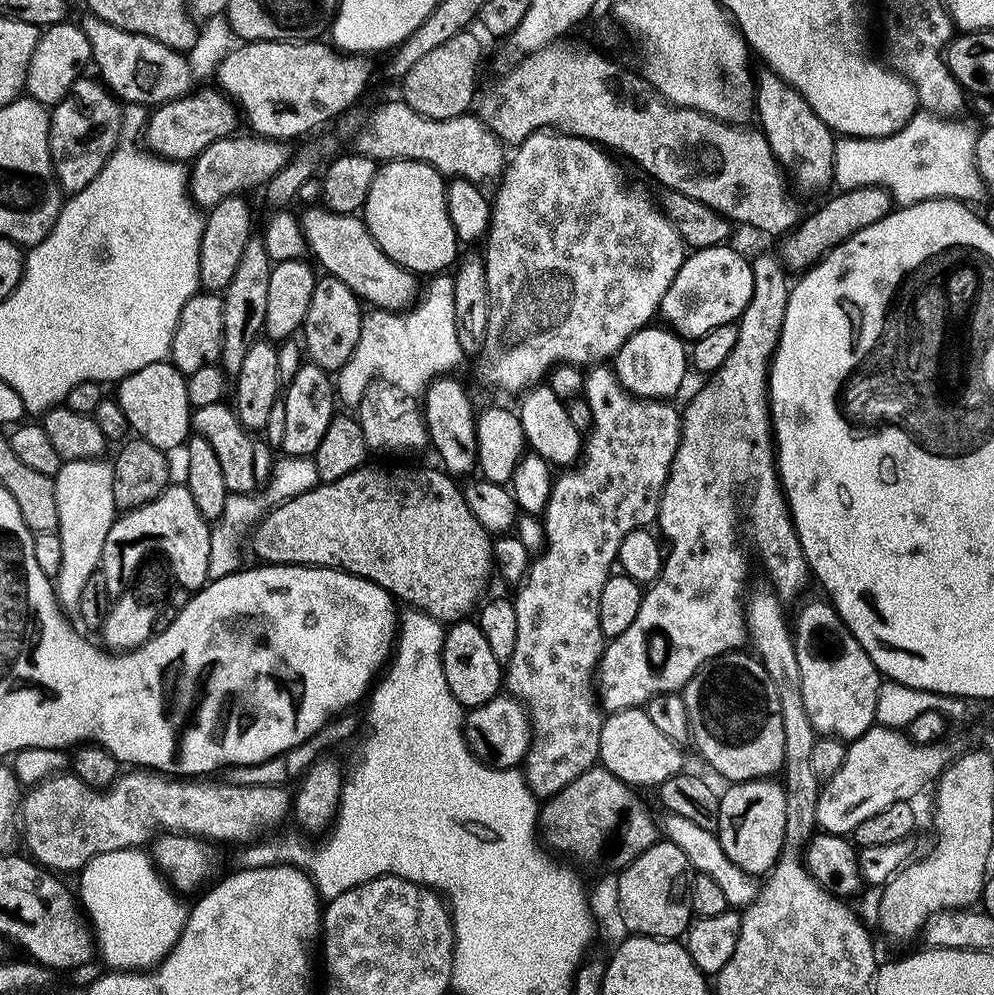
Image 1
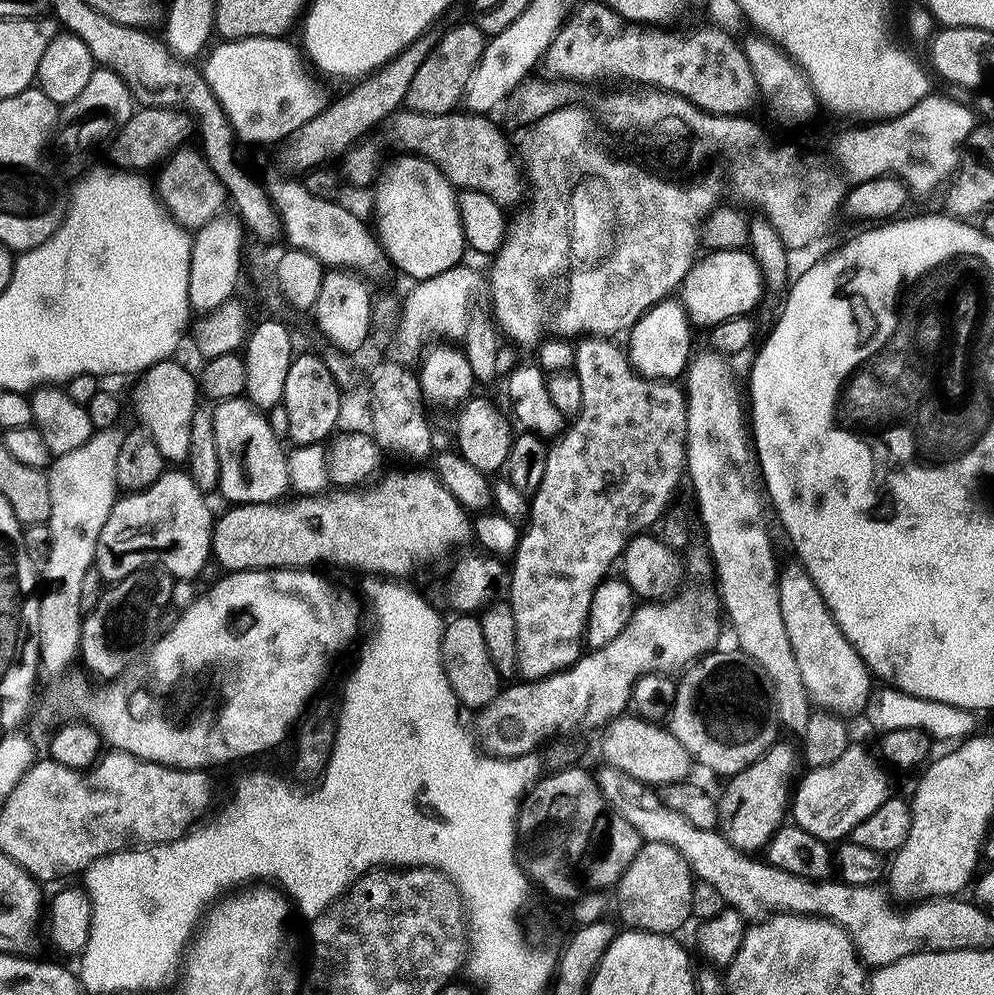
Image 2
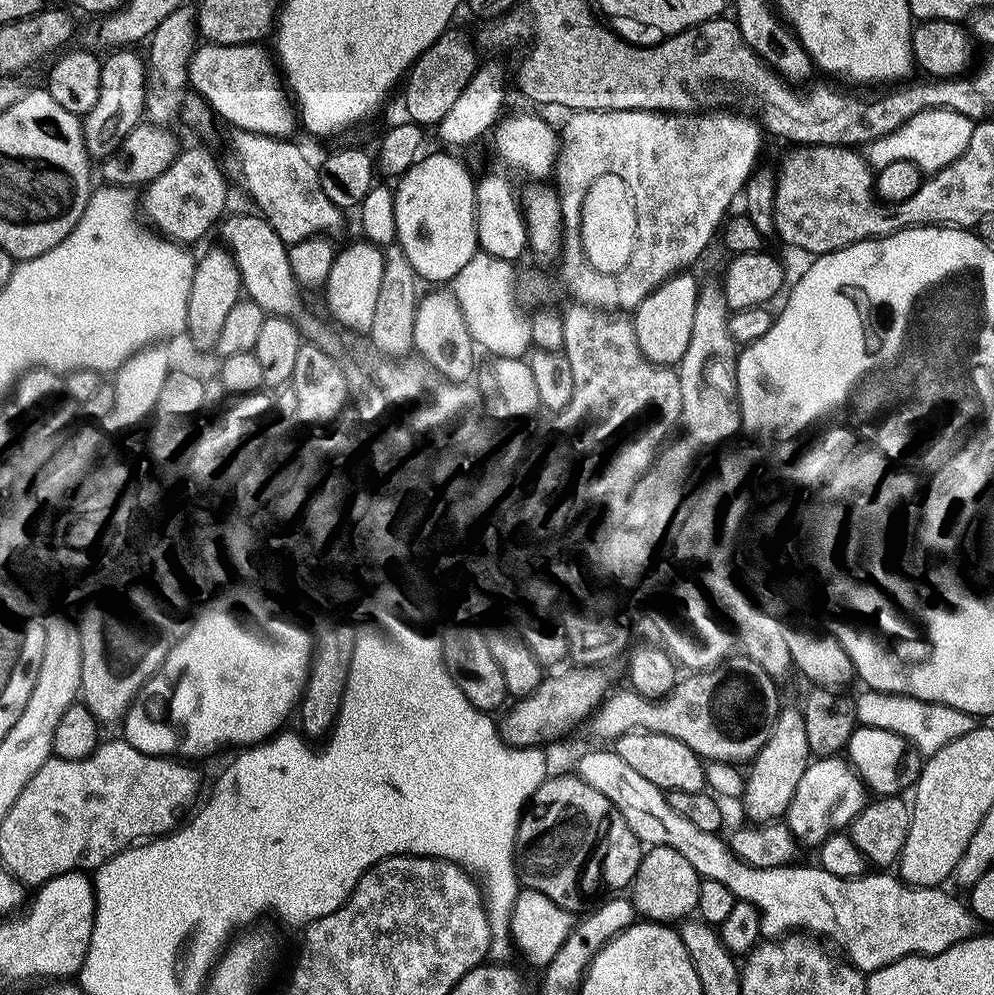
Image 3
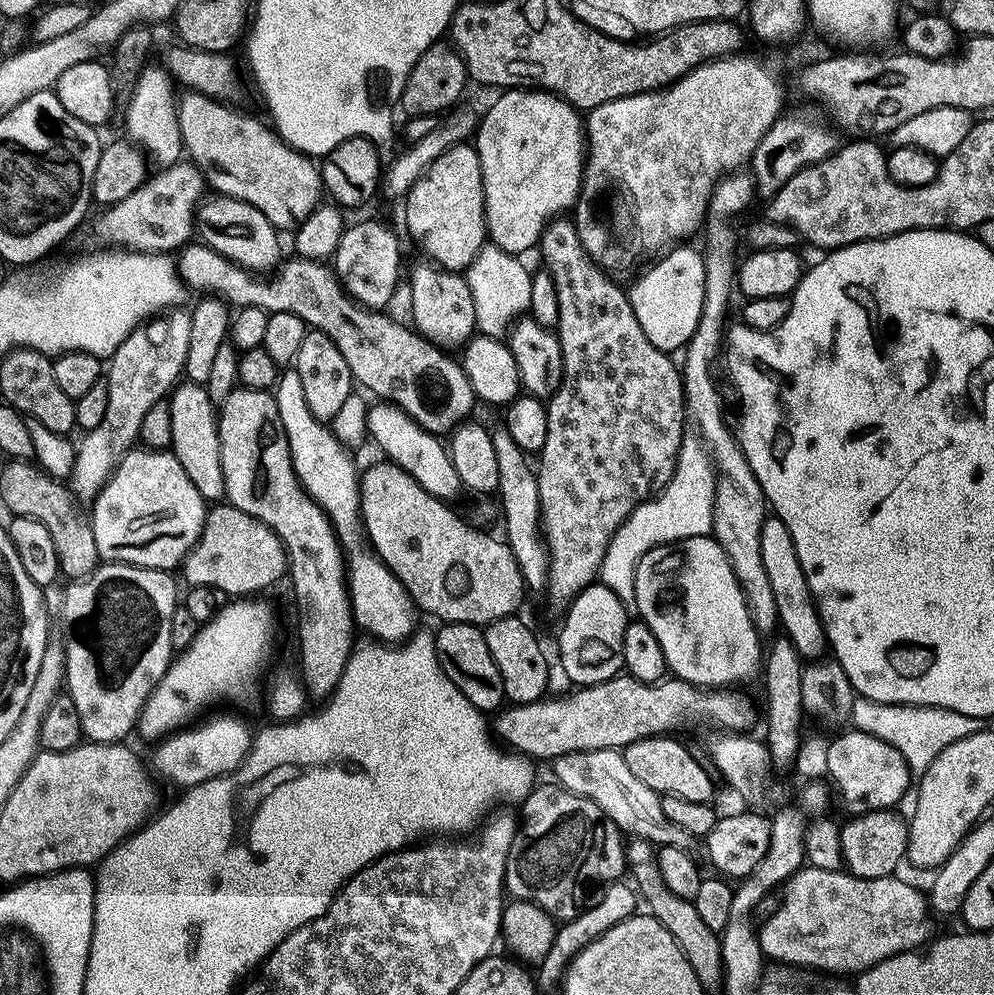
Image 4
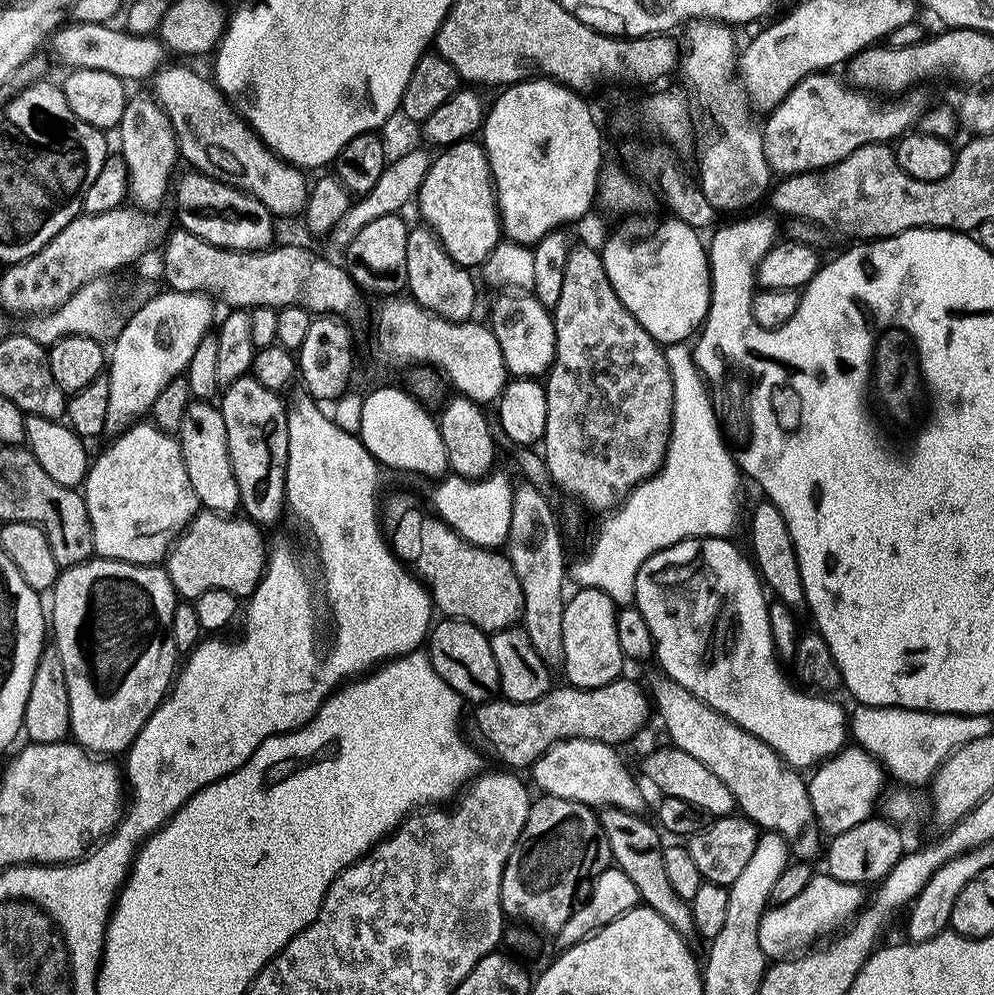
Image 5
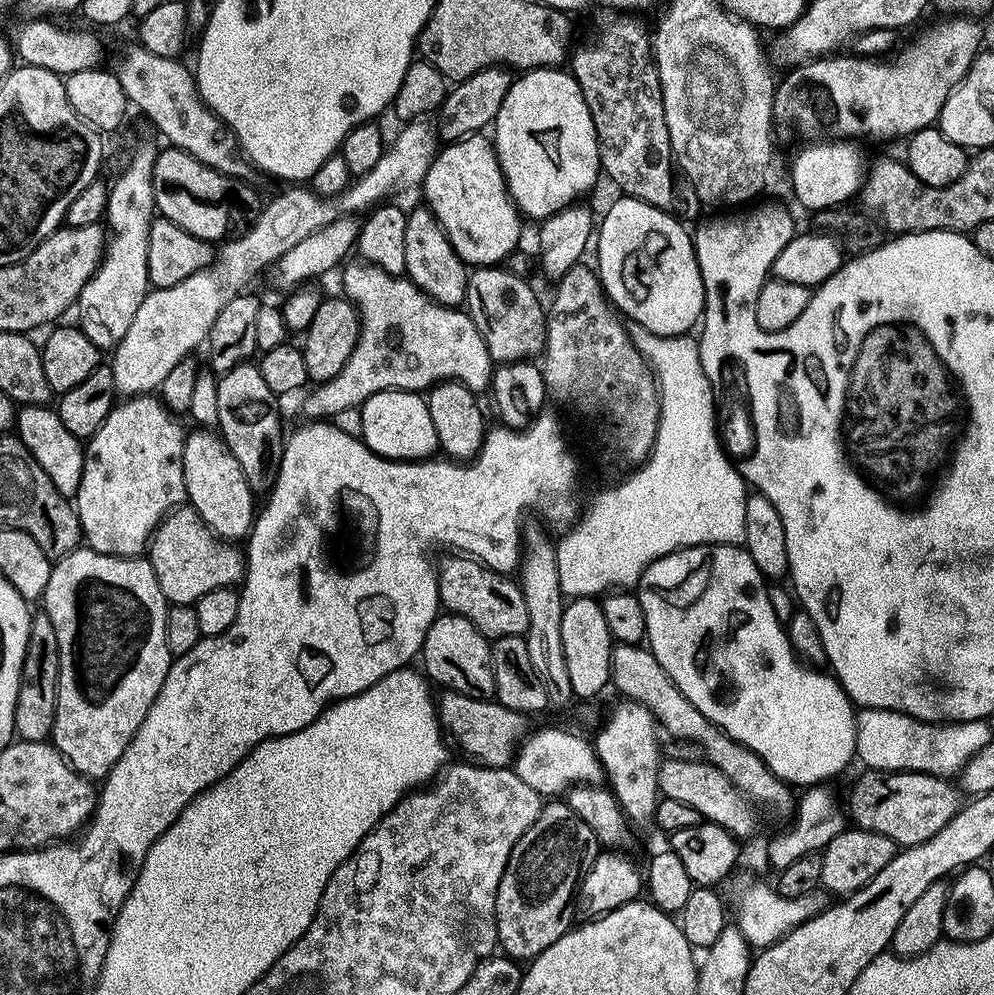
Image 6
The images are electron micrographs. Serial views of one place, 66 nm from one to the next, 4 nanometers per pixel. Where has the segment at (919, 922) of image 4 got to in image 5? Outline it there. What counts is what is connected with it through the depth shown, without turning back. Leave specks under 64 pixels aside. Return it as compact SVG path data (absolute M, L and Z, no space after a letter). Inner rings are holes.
M827 874L810 877L801 892L794 893L785 904L780 904L777 908L769 907L765 911L758 926L758 942L765 957L791 958L839 933L865 907L864 892L865 889L859 884L838 882L838 878Z

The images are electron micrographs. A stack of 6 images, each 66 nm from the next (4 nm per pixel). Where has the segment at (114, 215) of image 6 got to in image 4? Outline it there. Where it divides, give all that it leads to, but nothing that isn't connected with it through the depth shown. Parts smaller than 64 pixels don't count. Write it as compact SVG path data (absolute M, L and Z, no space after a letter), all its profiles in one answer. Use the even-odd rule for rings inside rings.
M167 67L148 68L135 77L136 86L132 90L132 98L128 102L128 110L124 114L124 128L127 139L139 144L141 149L160 166L175 164L184 152L184 139L180 133L178 122L178 89Z

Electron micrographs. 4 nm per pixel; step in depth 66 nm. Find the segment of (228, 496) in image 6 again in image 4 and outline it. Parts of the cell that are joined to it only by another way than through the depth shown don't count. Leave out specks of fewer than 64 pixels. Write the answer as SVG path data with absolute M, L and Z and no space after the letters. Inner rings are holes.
M180 382L172 389L167 406L170 410L170 430L172 431L170 451L176 455L178 462L182 462L182 470L186 470L190 482L194 482L194 486L198 486L198 494L202 494L205 501L219 501L224 496L222 458L220 457L220 426L218 423L218 410L212 404L210 394L203 384Z

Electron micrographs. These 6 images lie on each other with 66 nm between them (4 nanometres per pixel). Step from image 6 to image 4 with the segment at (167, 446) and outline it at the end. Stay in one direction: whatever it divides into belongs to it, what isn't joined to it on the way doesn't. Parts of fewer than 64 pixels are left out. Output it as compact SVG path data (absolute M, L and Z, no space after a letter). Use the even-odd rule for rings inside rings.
M143 446L125 452L90 508L101 561L157 568L159 572L181 567L188 551L198 542L208 516L204 496L198 494L198 486L190 482L176 455L170 450L149 450Z

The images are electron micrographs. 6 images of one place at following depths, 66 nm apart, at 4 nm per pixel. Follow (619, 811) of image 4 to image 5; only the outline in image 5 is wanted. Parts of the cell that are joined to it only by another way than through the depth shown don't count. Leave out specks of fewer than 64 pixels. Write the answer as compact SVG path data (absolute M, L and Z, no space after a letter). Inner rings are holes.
M574 737L573 740L560 740L550 750L546 750L533 762L531 783L540 787L545 796L557 796L589 806L621 808L627 812L639 813L644 804L644 796L636 785L634 777L628 773L615 747L597 740Z

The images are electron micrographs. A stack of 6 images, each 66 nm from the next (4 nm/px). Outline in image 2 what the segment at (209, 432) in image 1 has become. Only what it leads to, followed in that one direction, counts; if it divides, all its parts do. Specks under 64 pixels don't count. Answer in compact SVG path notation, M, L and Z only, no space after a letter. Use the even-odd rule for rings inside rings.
M235 396L216 404L213 416L214 442L220 459L219 494L225 496L229 505L237 504L274 504L281 499L284 491L288 492L288 456L286 448L280 445L276 432L272 429L269 417L253 406L246 398Z

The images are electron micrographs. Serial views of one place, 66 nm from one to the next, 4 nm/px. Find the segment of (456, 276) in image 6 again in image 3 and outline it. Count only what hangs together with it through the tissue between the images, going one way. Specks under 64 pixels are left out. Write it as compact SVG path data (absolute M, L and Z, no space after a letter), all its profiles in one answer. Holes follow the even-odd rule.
M446 288L431 289L417 301L413 349L417 355L430 362L440 374L452 383L469 383L476 372L474 348L476 344L469 321L453 293Z

